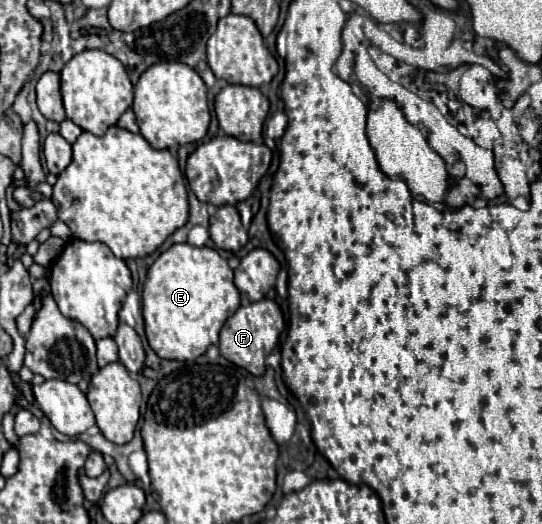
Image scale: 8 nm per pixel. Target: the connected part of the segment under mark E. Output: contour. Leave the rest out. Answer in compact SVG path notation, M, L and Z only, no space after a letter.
M173 244L169 250L159 254L159 258L147 270L141 298L147 342L159 358L167 360L195 360L205 354L211 344L219 342L219 330L225 320L239 308L239 292L233 284L233 270L229 268L227 260L213 248L193 248L189 244Z

